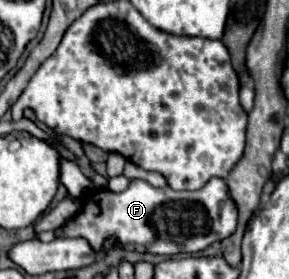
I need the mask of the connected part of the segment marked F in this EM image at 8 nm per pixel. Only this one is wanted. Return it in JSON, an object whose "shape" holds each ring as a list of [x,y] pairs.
{"shape":[[[211,178],[201,190],[195,192],[175,192],[169,186],[155,188],[143,180],[131,180],[125,192],[113,194],[109,190],[99,190],[85,200],[83,210],[69,220],[65,226],[57,228],[57,236],[69,238],[87,238],[95,250],[101,250],[103,240],[107,236],[115,236],[125,248],[139,250],[139,252],[153,252],[153,254],[177,254],[177,252],[201,252],[215,240],[223,240],[233,234],[237,226],[237,208],[233,200],[227,196],[227,184],[221,178]]]}

